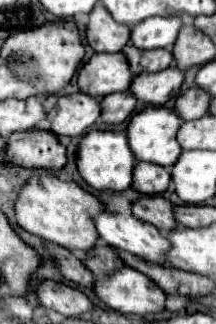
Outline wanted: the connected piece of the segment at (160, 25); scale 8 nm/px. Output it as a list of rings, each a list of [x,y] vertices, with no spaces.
[[[147,18],[131,30],[131,42],[137,48],[171,48],[179,36],[183,18]]]

